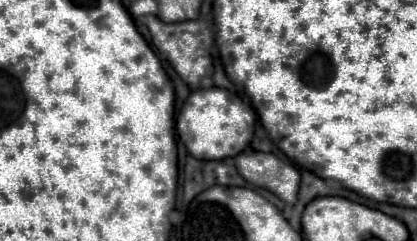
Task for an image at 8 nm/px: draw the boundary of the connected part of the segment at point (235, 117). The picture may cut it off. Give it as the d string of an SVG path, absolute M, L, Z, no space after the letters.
M212 87L192 91L186 99L180 115L176 117L176 131L186 149L202 161L222 161L226 157L240 155L254 137L256 115L236 93L228 89Z

